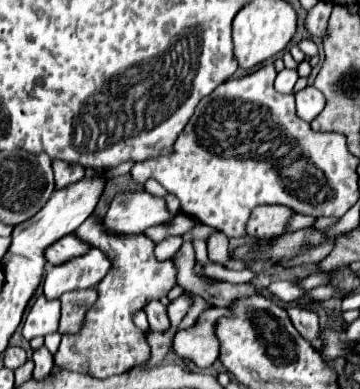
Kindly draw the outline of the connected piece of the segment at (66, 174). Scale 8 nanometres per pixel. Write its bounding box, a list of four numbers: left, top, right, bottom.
[53,160,85,188]

